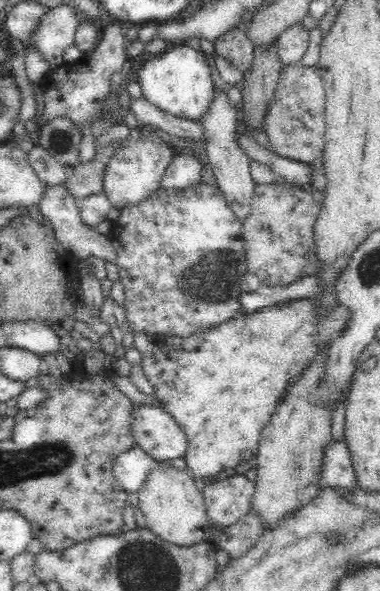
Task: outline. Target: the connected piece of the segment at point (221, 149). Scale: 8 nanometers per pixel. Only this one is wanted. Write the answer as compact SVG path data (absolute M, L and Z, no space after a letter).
M225 92L215 93L215 99L209 103L209 109L197 123L201 123L207 132L207 143L204 144L207 161L216 177L216 184L224 193L229 207L239 221L243 221L250 212L255 182L250 174L250 159L244 155L236 142L237 123L241 121L240 112L227 99Z

